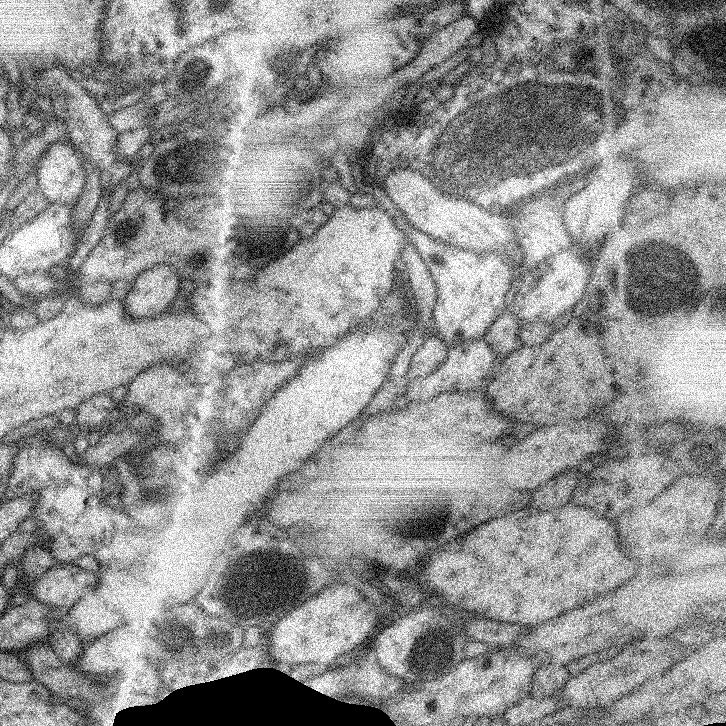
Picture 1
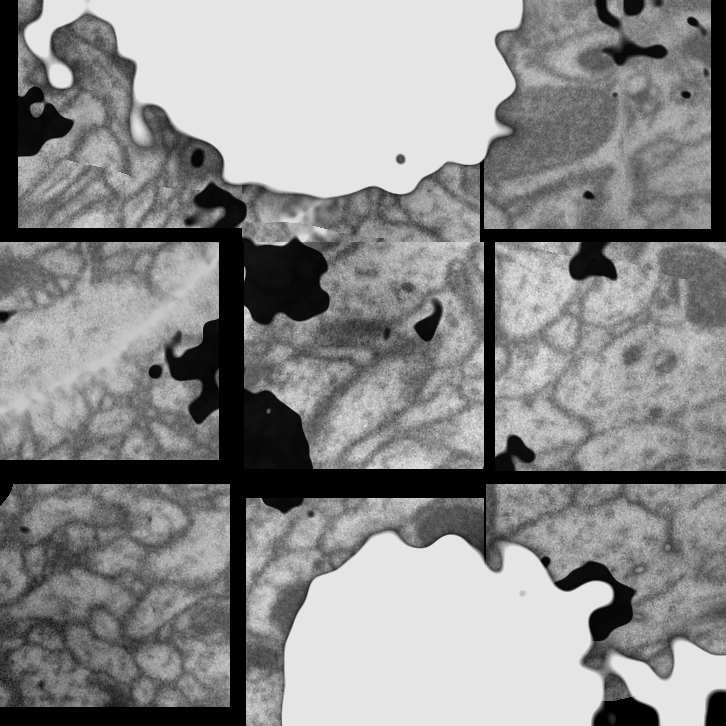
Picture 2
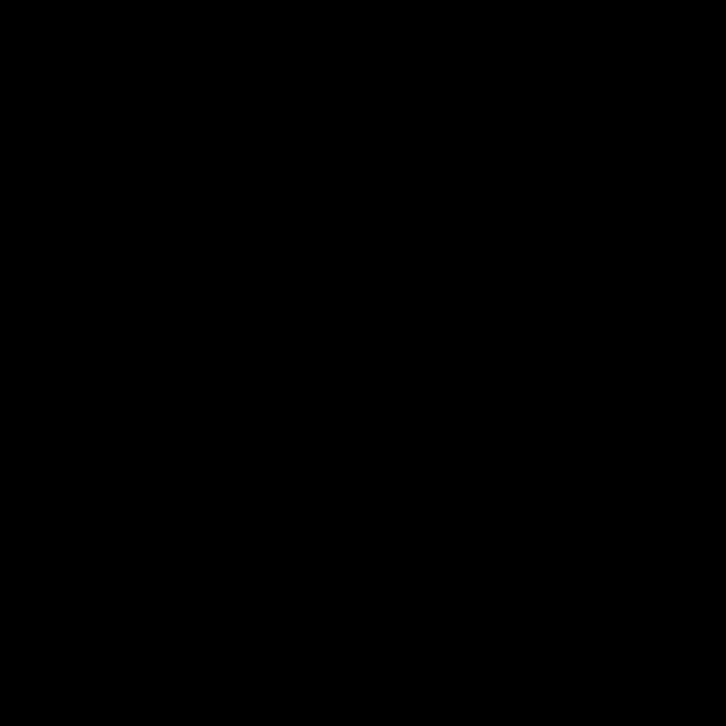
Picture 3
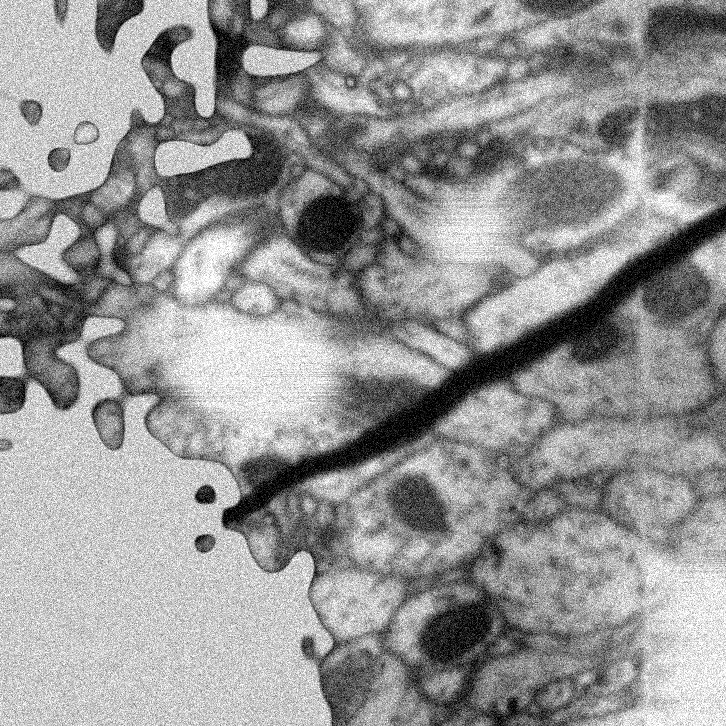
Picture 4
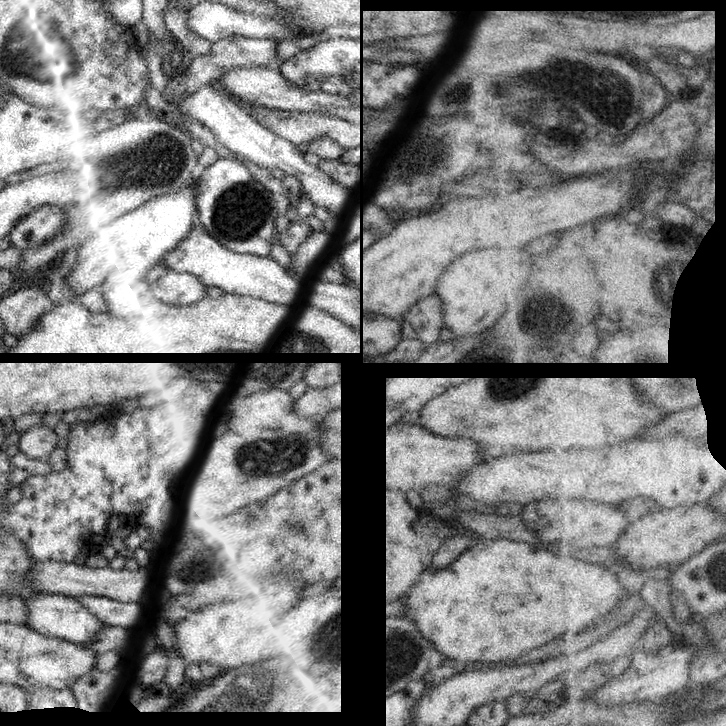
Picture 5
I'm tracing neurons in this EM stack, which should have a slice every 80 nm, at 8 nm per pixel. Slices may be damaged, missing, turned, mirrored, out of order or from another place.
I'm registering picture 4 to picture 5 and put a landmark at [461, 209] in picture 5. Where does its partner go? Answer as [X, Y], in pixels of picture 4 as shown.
[603, 249]

